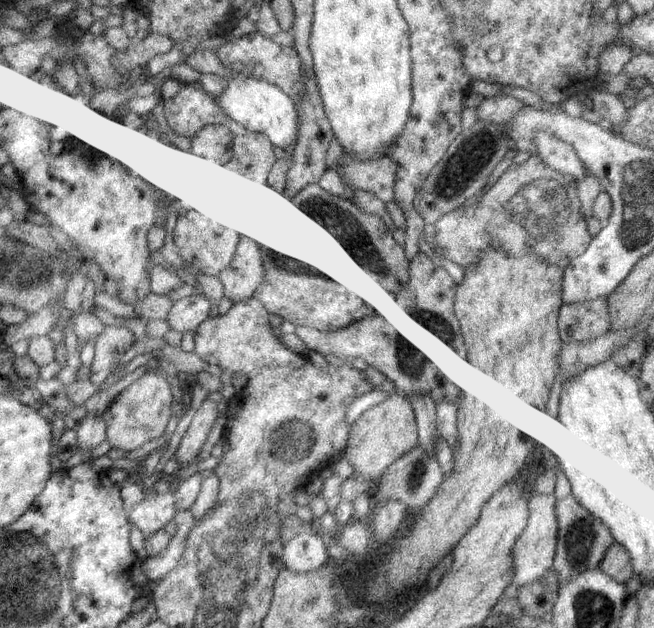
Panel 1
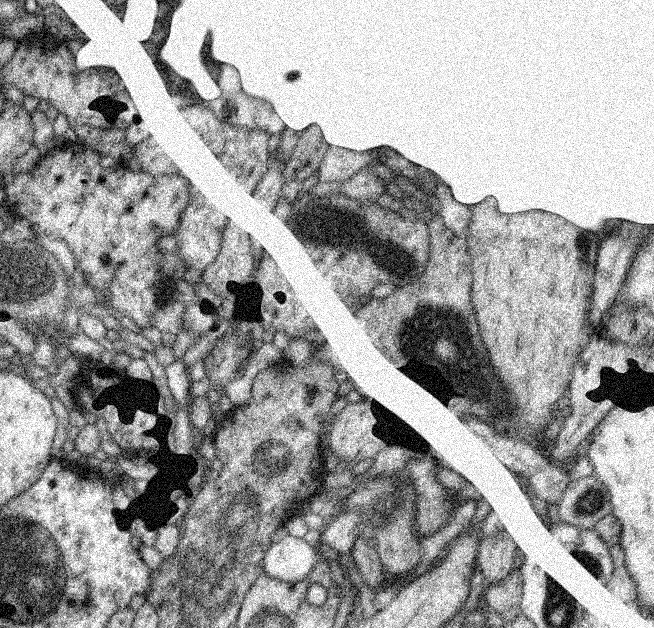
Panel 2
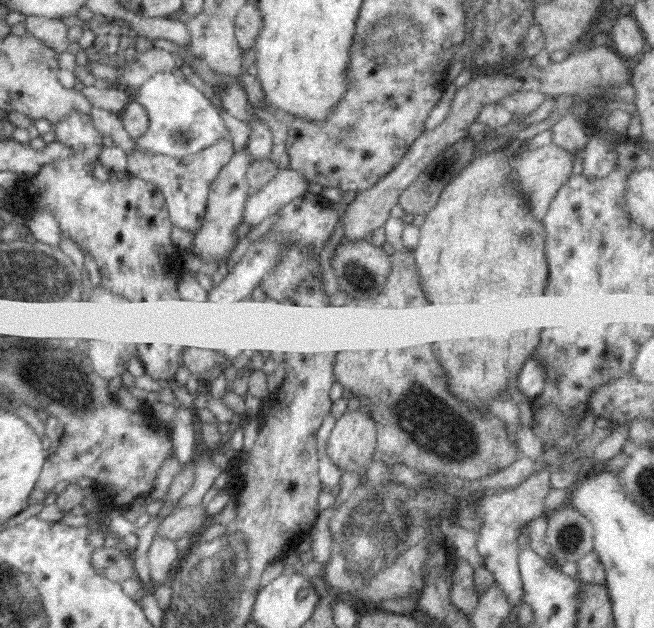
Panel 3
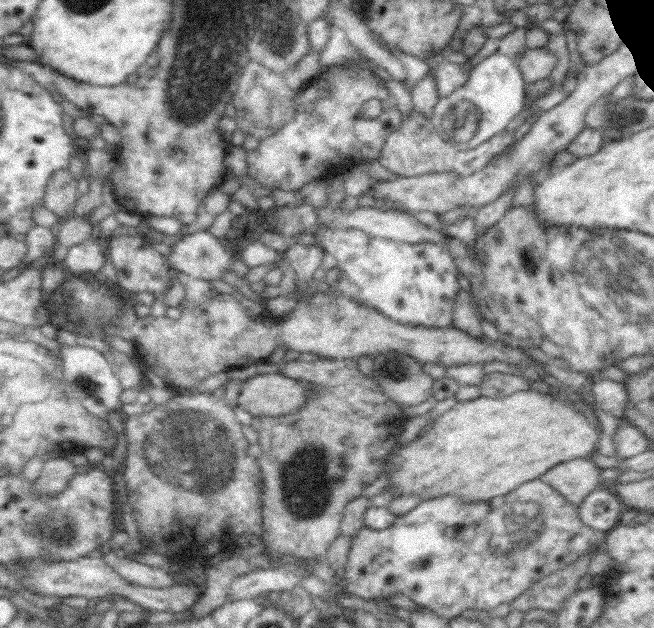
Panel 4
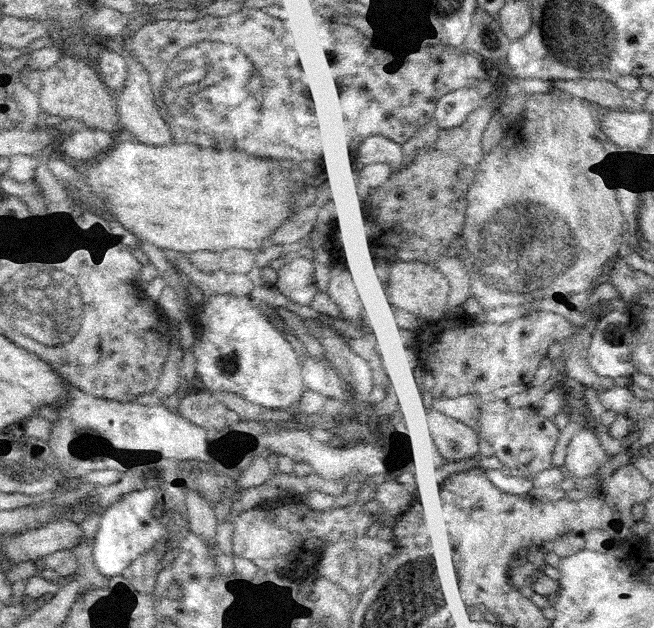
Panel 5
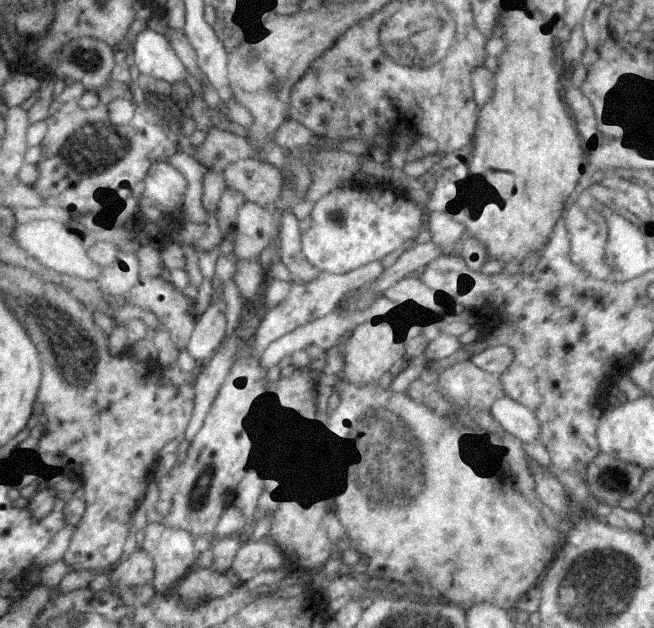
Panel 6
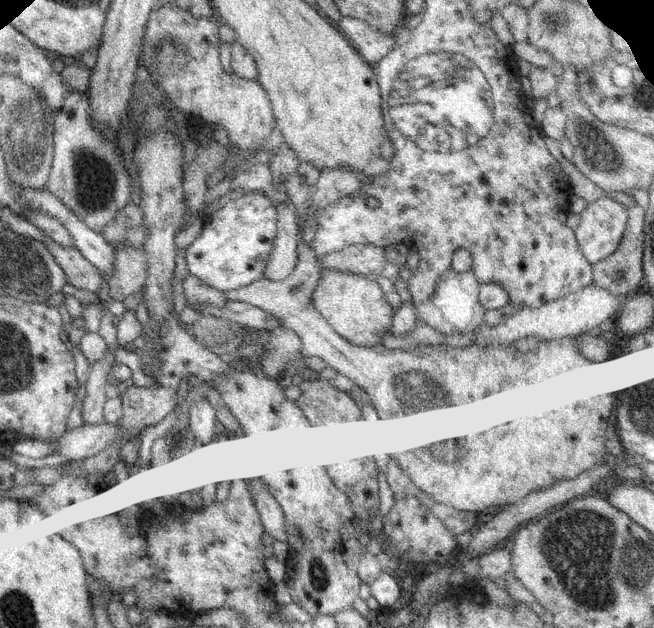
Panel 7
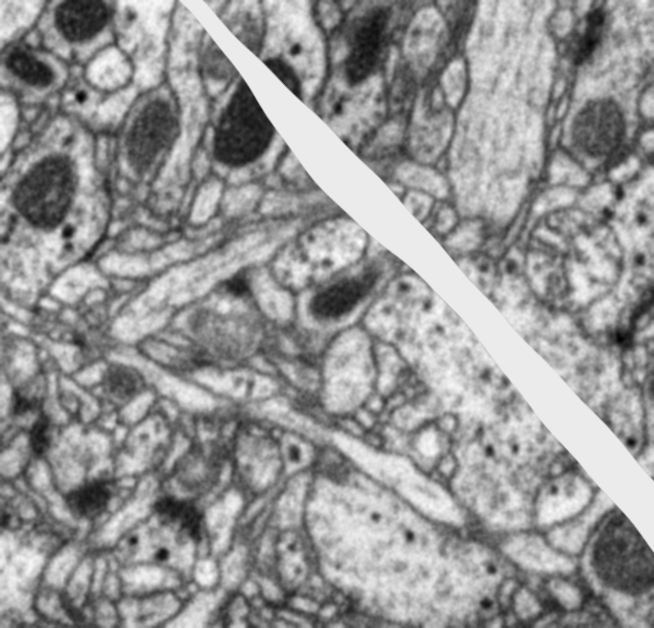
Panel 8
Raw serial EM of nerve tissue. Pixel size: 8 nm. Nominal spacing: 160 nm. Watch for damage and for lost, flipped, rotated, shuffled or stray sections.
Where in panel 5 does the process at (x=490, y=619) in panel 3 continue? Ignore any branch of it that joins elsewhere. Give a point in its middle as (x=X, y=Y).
(x=625, y=128)

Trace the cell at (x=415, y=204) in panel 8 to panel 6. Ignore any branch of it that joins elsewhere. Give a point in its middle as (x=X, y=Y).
(x=313, y=300)

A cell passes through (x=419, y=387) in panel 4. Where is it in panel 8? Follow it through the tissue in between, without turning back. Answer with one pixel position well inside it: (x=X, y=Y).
(x=393, y=373)

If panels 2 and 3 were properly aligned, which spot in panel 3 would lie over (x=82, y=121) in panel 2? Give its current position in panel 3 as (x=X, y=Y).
(x=63, y=133)

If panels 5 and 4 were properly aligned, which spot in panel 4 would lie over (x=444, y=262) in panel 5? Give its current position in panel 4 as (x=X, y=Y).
(x=271, y=420)

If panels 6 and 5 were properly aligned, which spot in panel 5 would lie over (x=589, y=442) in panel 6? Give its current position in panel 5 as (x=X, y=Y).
(x=457, y=55)

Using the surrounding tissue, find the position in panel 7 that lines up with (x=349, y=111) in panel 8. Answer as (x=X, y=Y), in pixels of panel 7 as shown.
(x=158, y=147)

